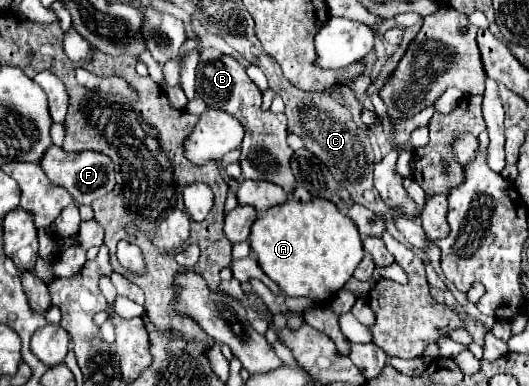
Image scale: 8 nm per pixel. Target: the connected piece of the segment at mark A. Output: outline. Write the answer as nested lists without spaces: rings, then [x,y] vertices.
[[[313,198],[309,202],[287,200],[283,204],[277,204],[277,206],[269,208],[251,226],[249,244],[251,244],[251,250],[257,256],[257,262],[259,262],[261,270],[273,282],[279,284],[283,294],[287,294],[287,296],[307,296],[313,302],[325,302],[333,294],[337,294],[345,286],[345,282],[353,276],[353,270],[359,266],[359,262],[365,256],[363,244],[361,244],[361,238],[359,238],[359,232],[357,232],[357,226],[353,224],[353,220],[349,216],[341,214],[333,202],[321,200],[321,198],[317,198],[317,200]]]

